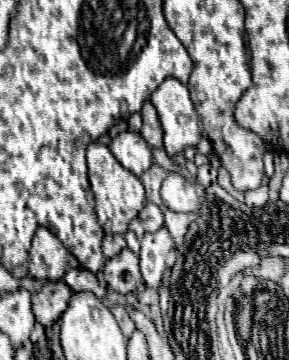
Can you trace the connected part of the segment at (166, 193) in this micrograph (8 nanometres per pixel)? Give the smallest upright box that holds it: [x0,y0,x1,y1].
[161,172,199,212]

